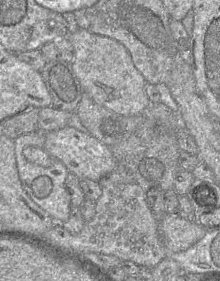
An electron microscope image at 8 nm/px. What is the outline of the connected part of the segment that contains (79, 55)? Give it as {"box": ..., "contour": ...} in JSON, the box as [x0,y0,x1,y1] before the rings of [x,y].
{"box":[69,28,150,116],"contour":[[[78,28],[69,34],[73,45],[74,58],[72,69],[78,78],[83,92],[97,104],[124,116],[143,114],[150,101],[145,93],[146,80],[135,67],[124,45],[118,41]]]}

